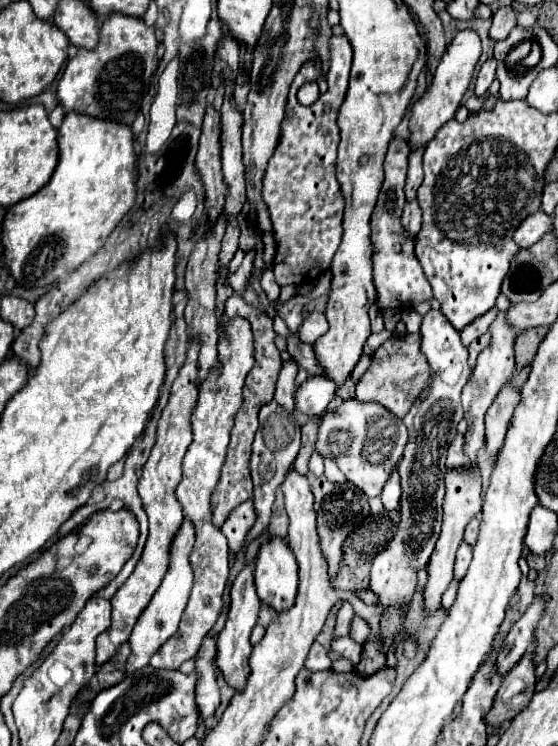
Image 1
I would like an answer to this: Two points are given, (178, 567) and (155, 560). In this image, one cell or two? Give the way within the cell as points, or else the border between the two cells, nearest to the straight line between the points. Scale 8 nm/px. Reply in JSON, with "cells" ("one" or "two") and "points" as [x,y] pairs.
{"cells":"two","points":[[130,636],[139,616],[149,605],[153,594],[159,588],[164,575],[167,573],[172,537],[175,537],[176,531],[179,531],[184,517]]}

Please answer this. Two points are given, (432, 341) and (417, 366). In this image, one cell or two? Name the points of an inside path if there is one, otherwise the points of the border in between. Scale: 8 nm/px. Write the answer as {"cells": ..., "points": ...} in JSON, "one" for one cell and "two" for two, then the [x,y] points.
{"cells":"two","points":[[421,394],[423,388],[427,386],[432,370],[431,365],[428,365],[427,357],[424,357],[421,350],[422,338],[420,333]]}

